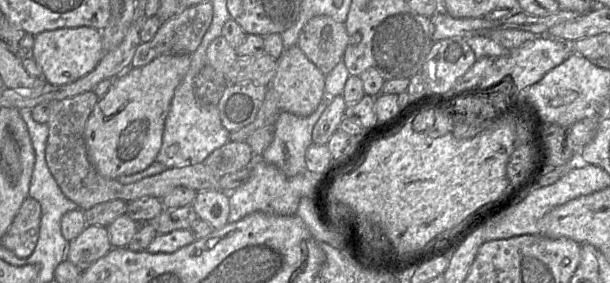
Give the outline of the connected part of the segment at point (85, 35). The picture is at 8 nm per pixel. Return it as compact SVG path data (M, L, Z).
M93 27L59 28L34 37L33 58L42 70L42 77L53 85L69 84L84 77L95 69L105 53L101 33Z

